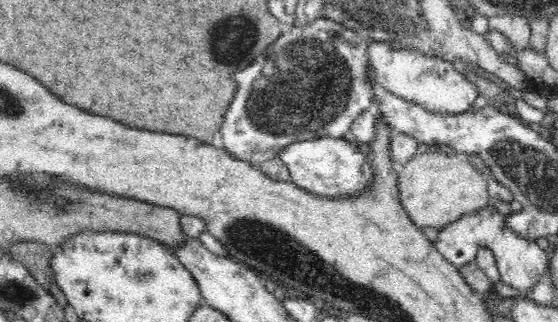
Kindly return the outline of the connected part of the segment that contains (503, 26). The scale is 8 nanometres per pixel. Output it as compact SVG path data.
M494 16L488 19L489 30L496 30L508 39L509 44L518 52L528 48L531 38L530 22L525 16Z

